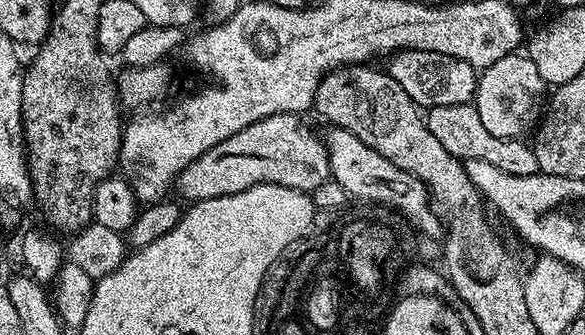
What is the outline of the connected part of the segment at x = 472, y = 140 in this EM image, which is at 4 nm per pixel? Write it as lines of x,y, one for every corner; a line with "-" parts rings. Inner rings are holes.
470,102
431,106
425,111
426,127
444,148
459,160
485,160
488,164
508,172
512,176
532,176
539,173
536,152
529,141
522,138
501,138
492,136
480,121
480,112

